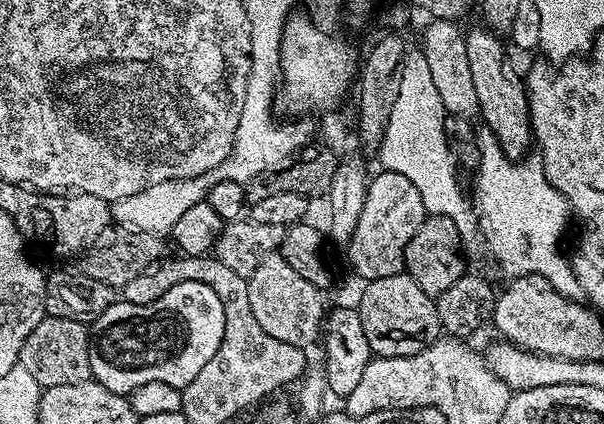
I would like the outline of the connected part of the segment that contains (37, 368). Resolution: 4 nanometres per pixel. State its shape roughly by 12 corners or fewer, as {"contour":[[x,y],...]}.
{"contour":[[46,315],[19,363],[42,390],[93,376],[90,330]]}

